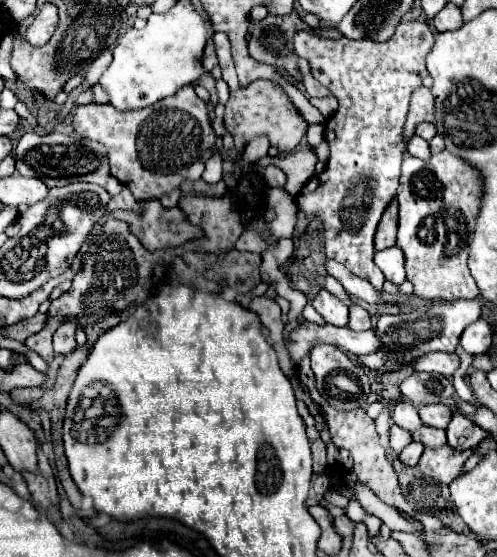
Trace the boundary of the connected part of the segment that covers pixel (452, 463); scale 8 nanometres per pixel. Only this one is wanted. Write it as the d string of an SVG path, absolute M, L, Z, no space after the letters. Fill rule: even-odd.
M438 447L438 449L424 449L420 461L418 461L418 469L426 475L432 477L438 483L448 485L450 479L456 479L460 475L460 469L464 465L464 461L474 453L472 451L454 451L452 447Z

